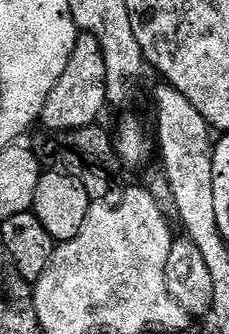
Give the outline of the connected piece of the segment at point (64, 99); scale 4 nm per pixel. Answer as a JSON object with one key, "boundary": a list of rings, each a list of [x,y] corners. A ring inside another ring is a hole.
{"boundary":[[[78,33],[75,48],[71,52],[71,60],[67,60],[67,68],[63,68],[63,76],[59,76],[59,84],[51,88],[51,96],[47,96],[47,104],[43,104],[43,112],[39,119],[49,132],[78,130],[94,125],[97,118],[107,110],[107,60],[103,60],[103,48],[99,40],[90,34]]]}

